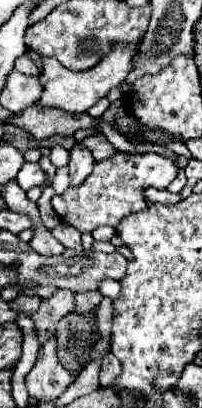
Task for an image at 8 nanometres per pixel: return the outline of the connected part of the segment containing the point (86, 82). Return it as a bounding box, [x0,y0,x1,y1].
[40,44,138,112]

